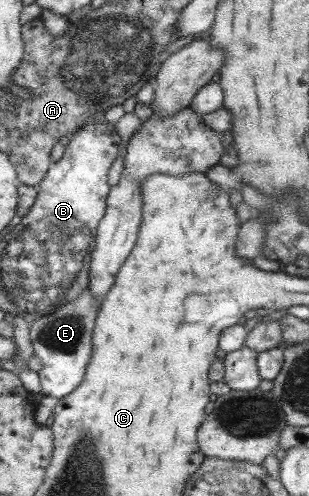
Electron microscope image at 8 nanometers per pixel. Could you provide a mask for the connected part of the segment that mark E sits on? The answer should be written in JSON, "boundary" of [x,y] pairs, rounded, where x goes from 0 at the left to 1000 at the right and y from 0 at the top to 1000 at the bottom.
{"boundary":[[[272,581],[246,601],[207,609],[207,617],[181,617],[155,635],[94,647],[94,681],[110,716],[133,726],[136,742],[120,750],[129,792],[146,800],[201,802],[239,790],[246,778],[278,758],[282,736],[291,734],[298,706],[298,661],[317,637],[324,609],[298,601],[298,589]]]}

